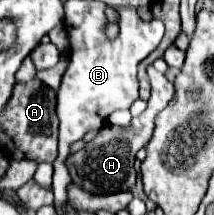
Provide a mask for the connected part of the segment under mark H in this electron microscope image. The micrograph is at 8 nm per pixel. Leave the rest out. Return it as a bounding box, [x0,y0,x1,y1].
[68,65,175,194]

